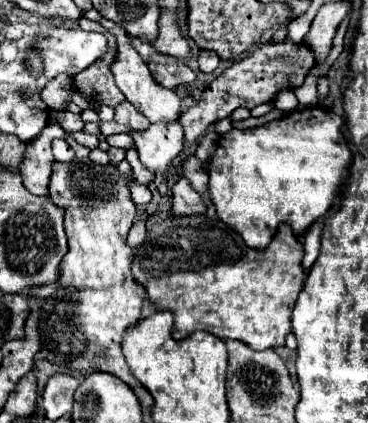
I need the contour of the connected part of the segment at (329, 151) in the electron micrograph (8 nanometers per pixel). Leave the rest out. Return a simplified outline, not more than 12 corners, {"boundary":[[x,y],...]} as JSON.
{"boundary":[[308,106],[230,130],[208,162],[216,216],[252,248],[336,204],[344,120]]}

